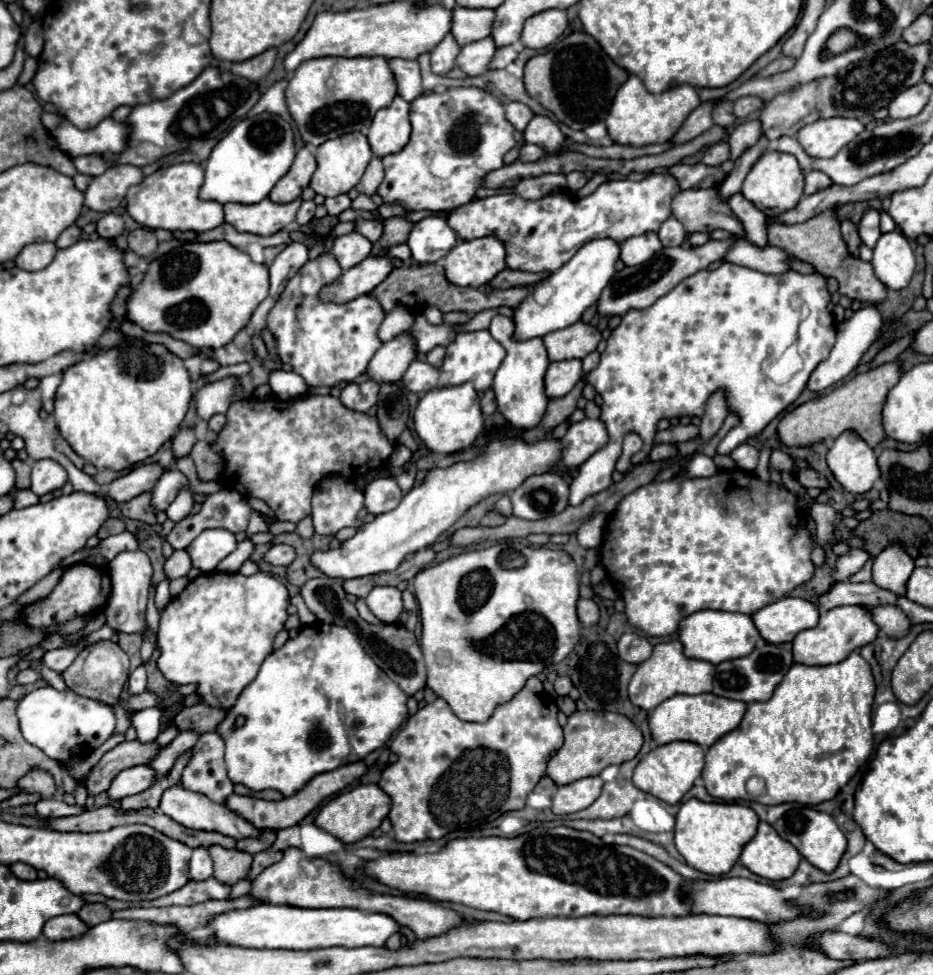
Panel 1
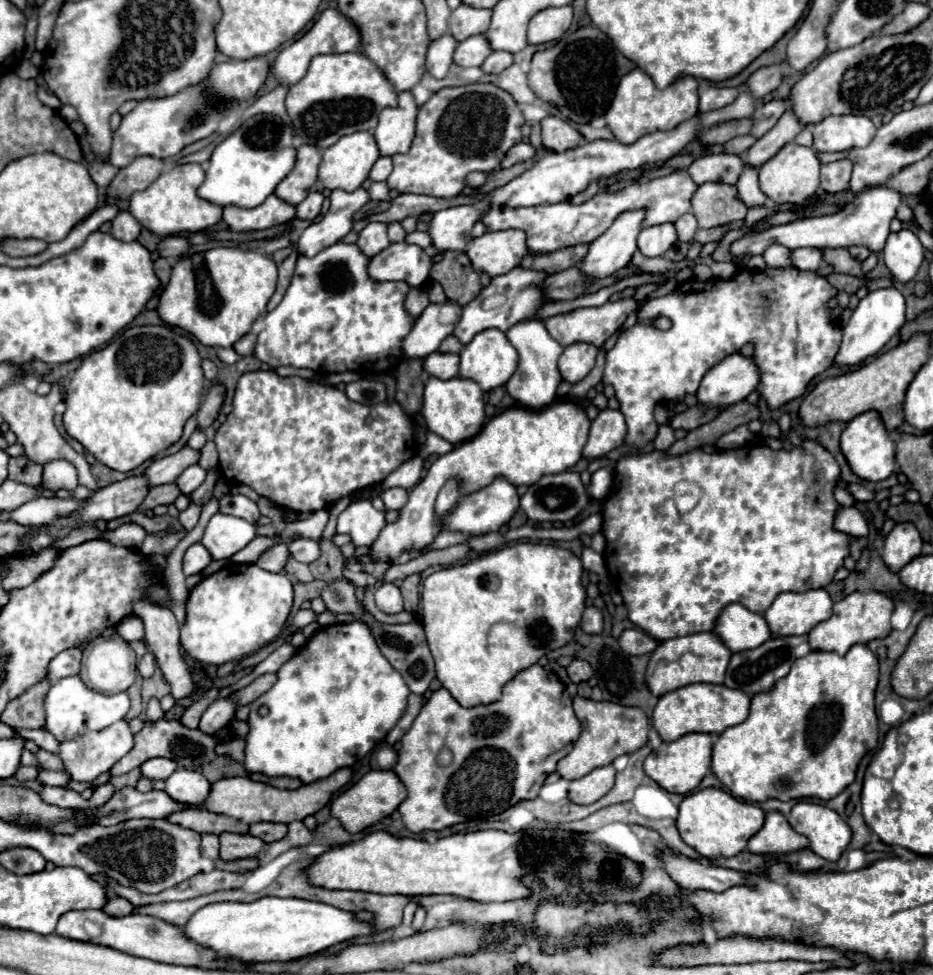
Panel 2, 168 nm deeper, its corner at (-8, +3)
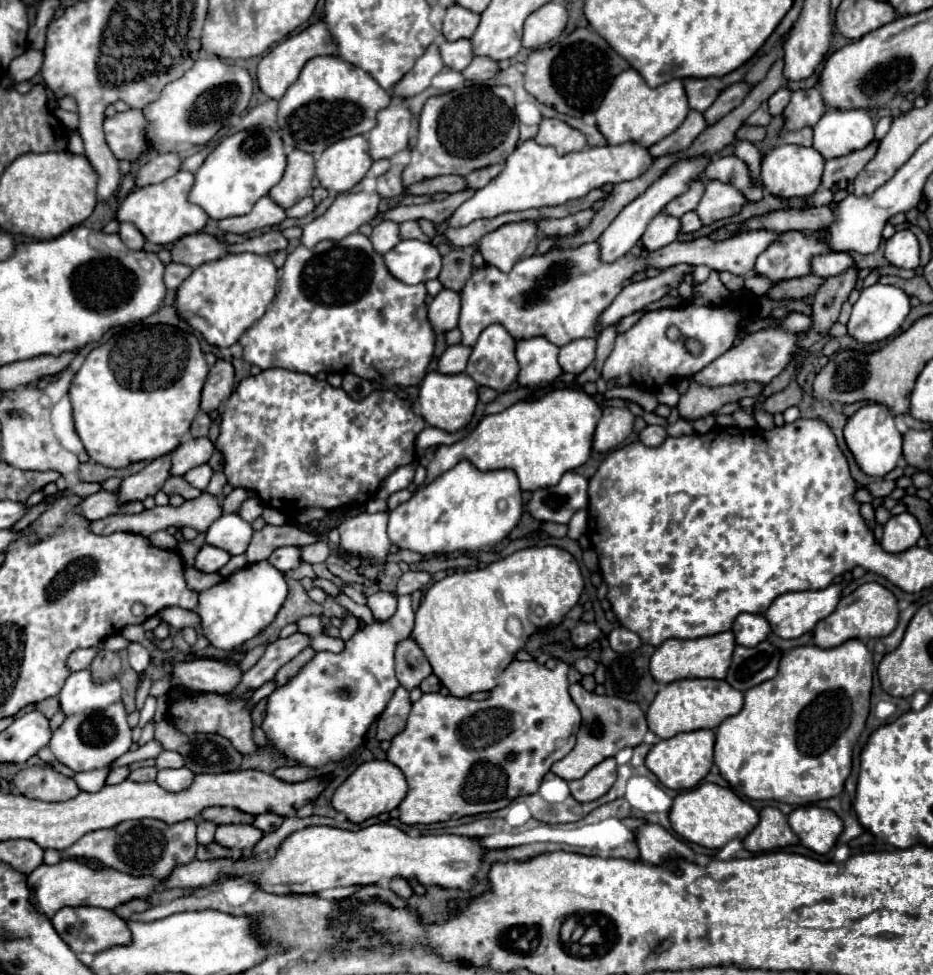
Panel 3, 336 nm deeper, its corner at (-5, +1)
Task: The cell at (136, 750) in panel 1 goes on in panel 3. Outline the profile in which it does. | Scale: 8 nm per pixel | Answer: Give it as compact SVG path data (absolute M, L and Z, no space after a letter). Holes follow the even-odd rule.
M163 719L155 725L155 739L165 749L181 753L193 773L227 773L241 767L243 755L221 735L185 735Z

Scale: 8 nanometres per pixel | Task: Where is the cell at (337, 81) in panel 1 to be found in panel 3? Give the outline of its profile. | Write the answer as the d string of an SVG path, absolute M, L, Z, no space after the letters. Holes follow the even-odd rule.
M337 55L313 57L305 63L299 79L279 99L277 123L285 147L295 147L307 153L323 153L339 139L363 135L377 125L377 111L385 109L391 95L377 81Z

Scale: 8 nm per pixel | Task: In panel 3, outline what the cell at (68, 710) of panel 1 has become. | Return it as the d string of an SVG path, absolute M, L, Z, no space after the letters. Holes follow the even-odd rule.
M89 669L71 673L71 677L65 681L65 685L59 693L61 711L65 715L73 715L73 713L79 713L85 709L99 711L119 699L121 699L119 679L109 679L109 681L97 683L97 681L93 681L93 675Z

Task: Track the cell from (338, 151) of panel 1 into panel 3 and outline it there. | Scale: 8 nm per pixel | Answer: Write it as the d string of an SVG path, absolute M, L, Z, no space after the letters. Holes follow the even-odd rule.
M363 135L341 139L317 161L317 179L327 191L343 193L357 185L371 167L369 143Z

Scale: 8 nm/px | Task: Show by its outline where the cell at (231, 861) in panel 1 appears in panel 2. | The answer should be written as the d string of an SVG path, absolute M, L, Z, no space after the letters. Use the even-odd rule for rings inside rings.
M222 833L220 835L220 859L222 861L236 861L244 857L256 857L264 849L264 841L252 835L236 835L236 833Z

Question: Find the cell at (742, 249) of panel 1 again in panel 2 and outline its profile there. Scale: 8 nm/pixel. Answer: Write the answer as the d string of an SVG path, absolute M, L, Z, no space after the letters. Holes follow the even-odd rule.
M792 249L790 259L792 259L792 267L796 269L816 271L822 263L822 253L820 249Z

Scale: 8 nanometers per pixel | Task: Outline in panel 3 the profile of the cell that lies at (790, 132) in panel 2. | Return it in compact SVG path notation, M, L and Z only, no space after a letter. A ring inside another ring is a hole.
M819 87L797 89L791 95L789 105L785 107L785 127L787 129L801 129L807 125L815 125L821 115L827 111L825 101L821 99Z

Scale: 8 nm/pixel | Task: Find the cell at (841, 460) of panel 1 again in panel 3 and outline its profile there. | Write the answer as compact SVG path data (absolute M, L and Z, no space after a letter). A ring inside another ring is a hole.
M865 405L861 407L853 417L849 417L845 425L845 441L855 455L855 461L859 467L873 477L885 477L889 471L895 469L897 459L901 457L901 445L903 445L903 435L895 427L895 419L885 405Z

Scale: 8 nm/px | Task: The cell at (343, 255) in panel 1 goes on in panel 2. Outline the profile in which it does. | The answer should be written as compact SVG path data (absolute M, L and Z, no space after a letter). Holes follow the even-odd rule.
M368 223L360 233L358 233L358 241L356 241L358 249L366 255L366 257L374 257L376 253L380 253L382 249L386 249L390 245L388 235L386 235L386 223Z

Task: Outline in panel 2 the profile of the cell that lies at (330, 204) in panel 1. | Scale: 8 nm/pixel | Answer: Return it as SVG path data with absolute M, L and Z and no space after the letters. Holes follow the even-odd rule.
M362 187L352 191L352 193L346 193L346 191L340 191L340 189L332 191L328 213L302 231L300 241L296 243L298 255L314 257L322 249L338 243L352 229L352 225L354 225L352 215L368 199L370 197L368 197L368 193Z

